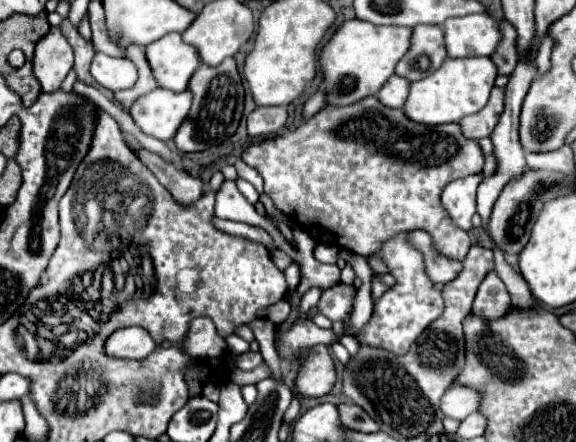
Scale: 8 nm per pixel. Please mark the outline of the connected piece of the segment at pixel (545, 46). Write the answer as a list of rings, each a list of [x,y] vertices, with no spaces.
[[[545,35],[545,39],[539,45],[539,51],[537,51],[537,67],[539,67],[541,75],[549,71],[549,53],[551,53],[551,49],[553,49],[553,39],[551,39],[551,35]]]

